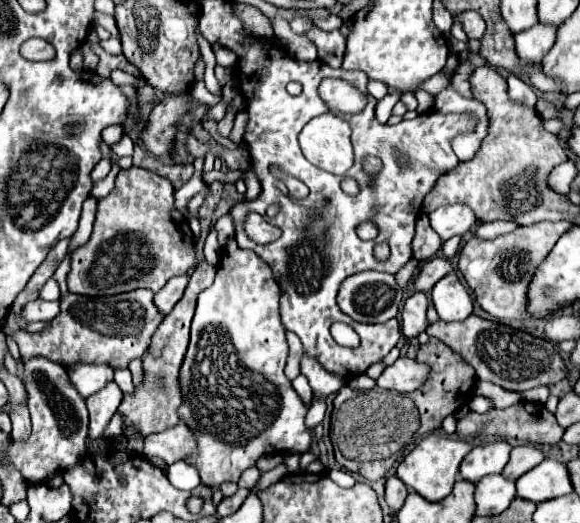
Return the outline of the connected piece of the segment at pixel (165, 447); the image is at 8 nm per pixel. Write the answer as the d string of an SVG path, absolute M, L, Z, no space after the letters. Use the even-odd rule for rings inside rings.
M179 422L173 430L149 434L145 438L145 448L143 448L147 456L161 458L167 466L171 466L177 460L183 460L185 454L191 454L193 450L195 450L193 434L189 434L189 428L183 422Z

